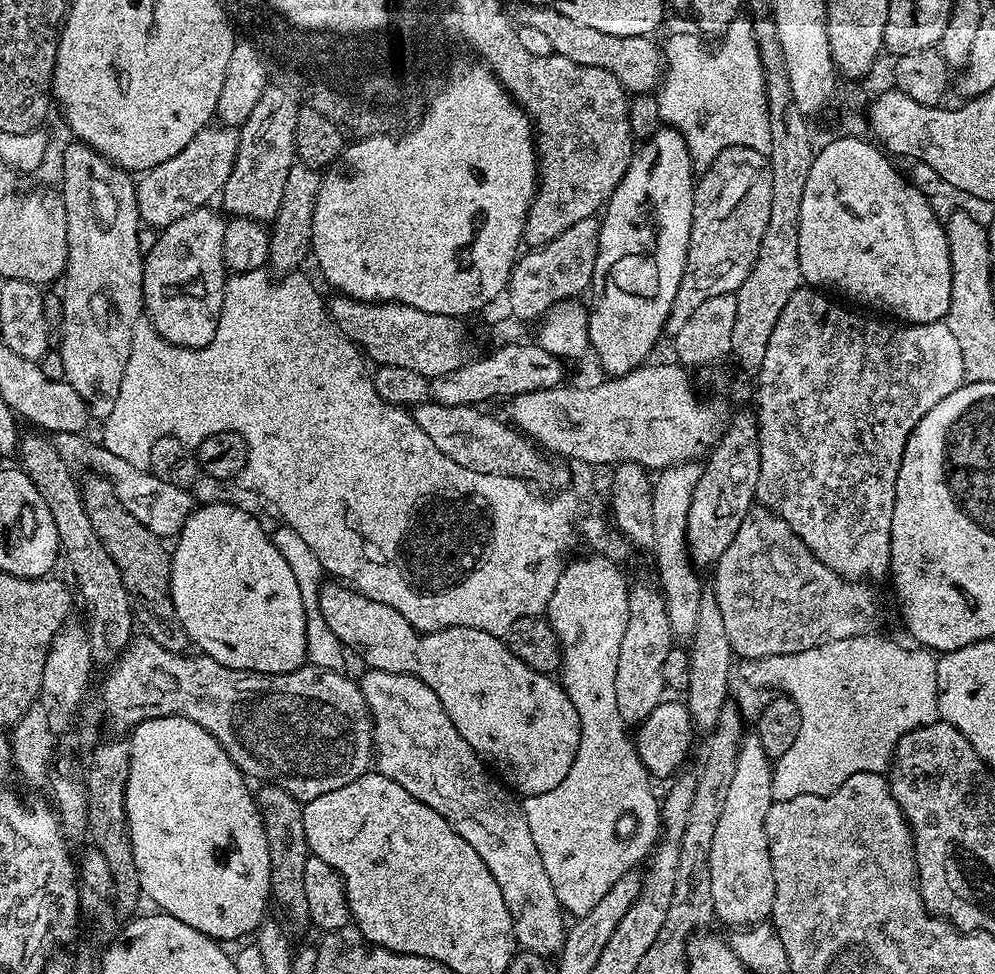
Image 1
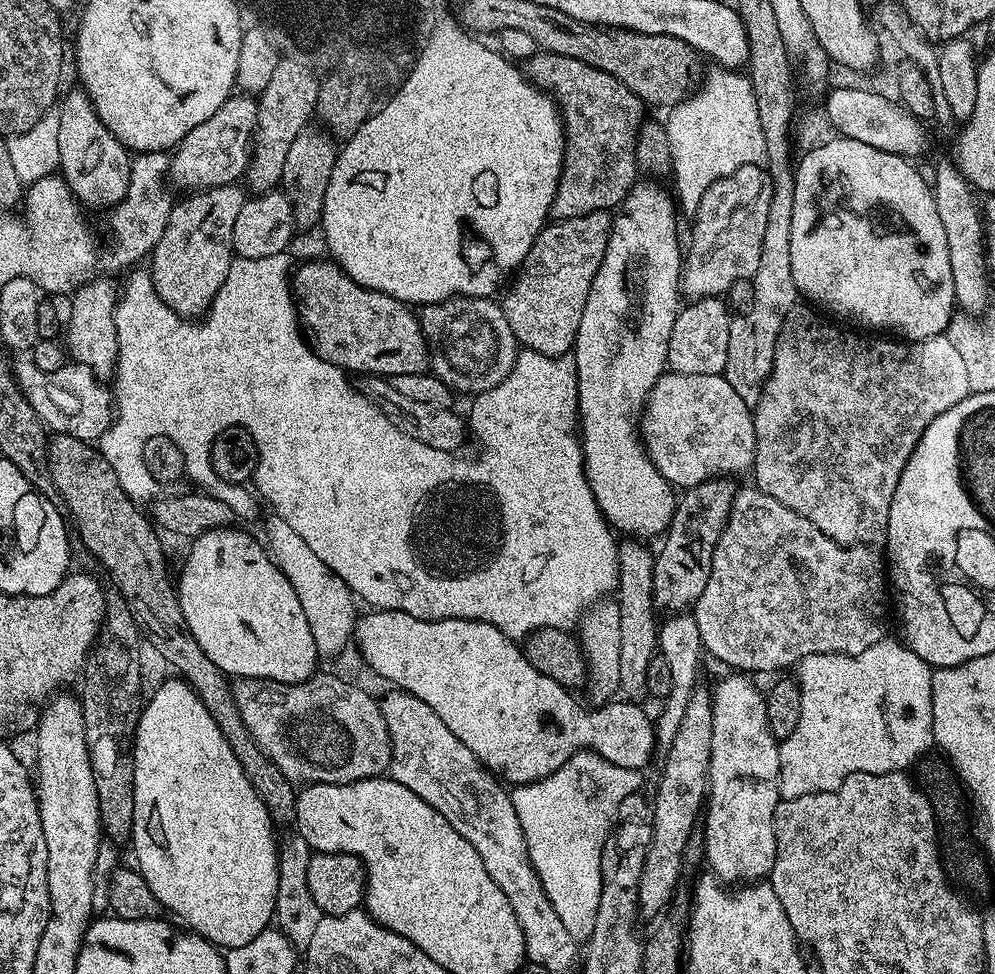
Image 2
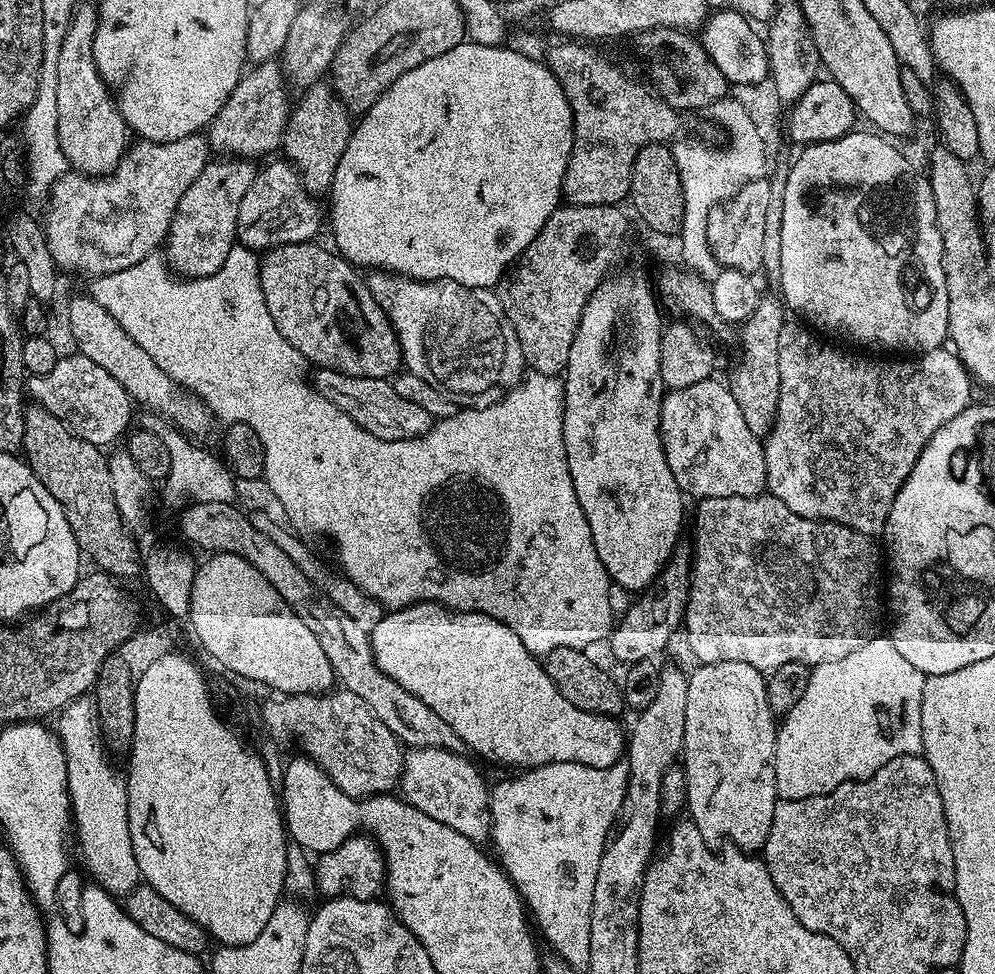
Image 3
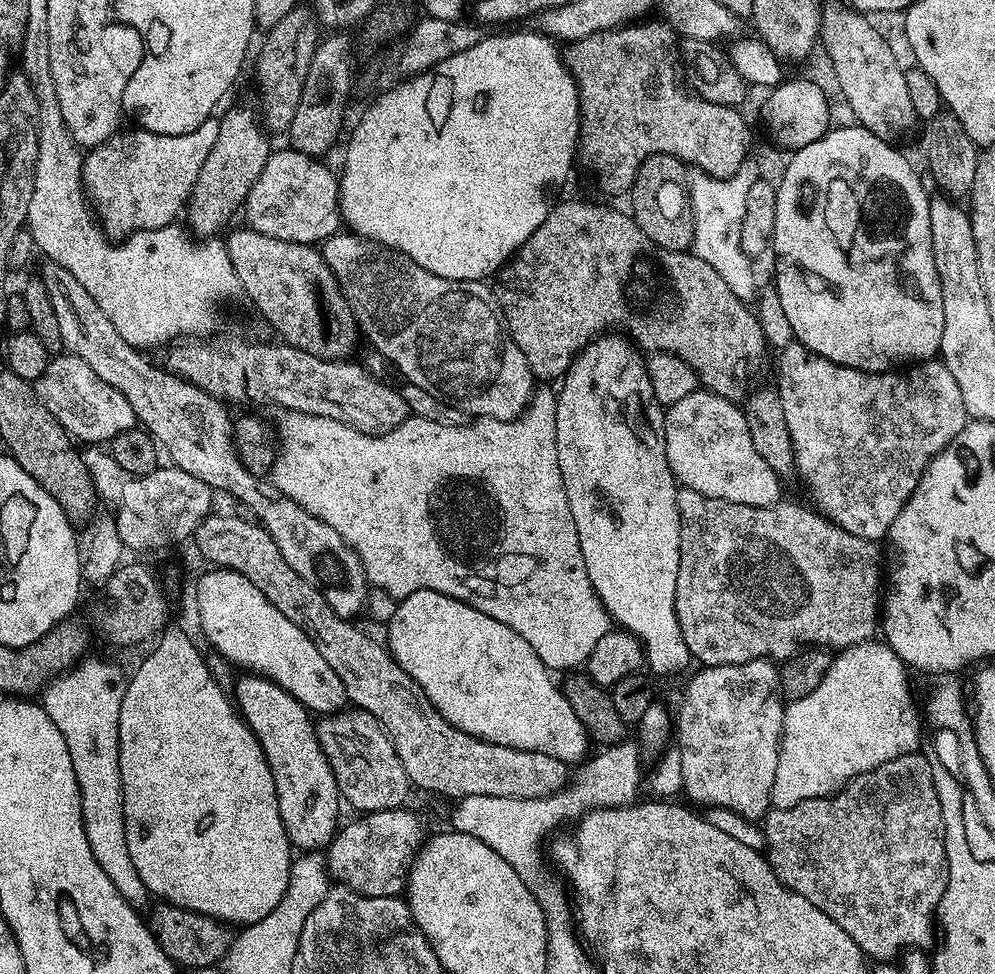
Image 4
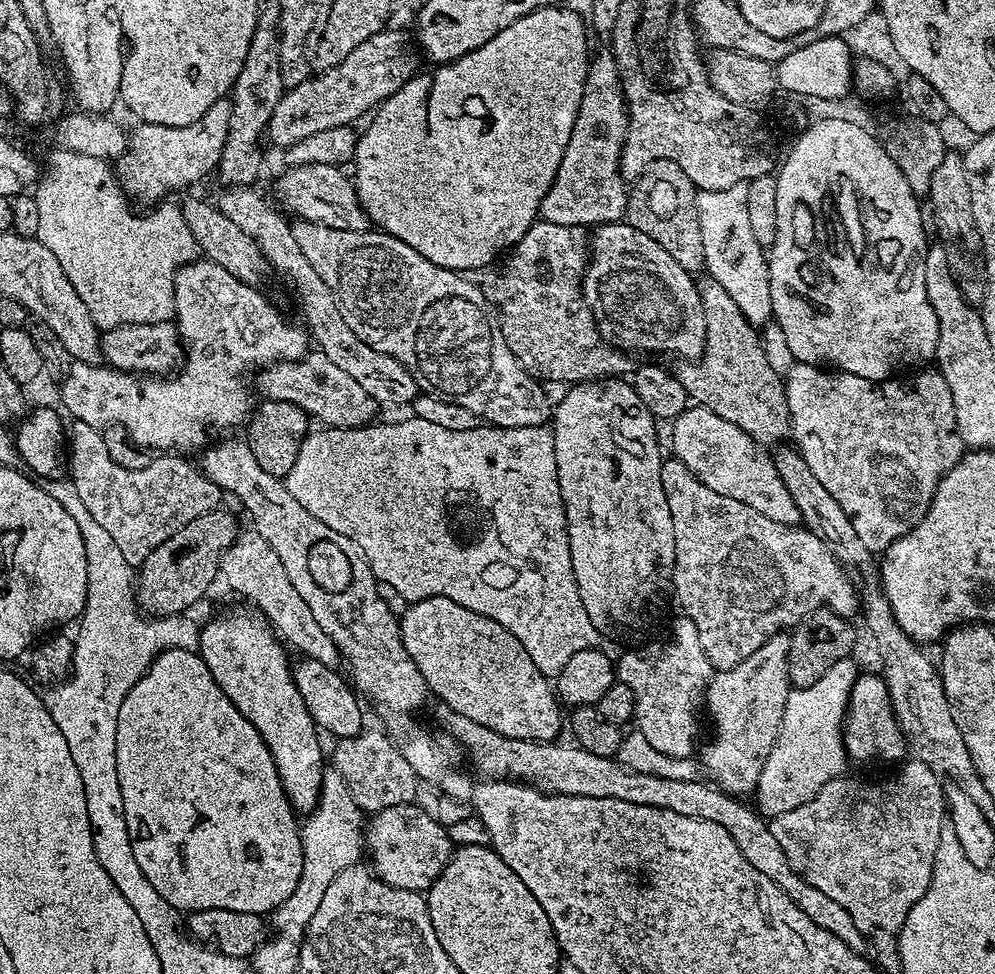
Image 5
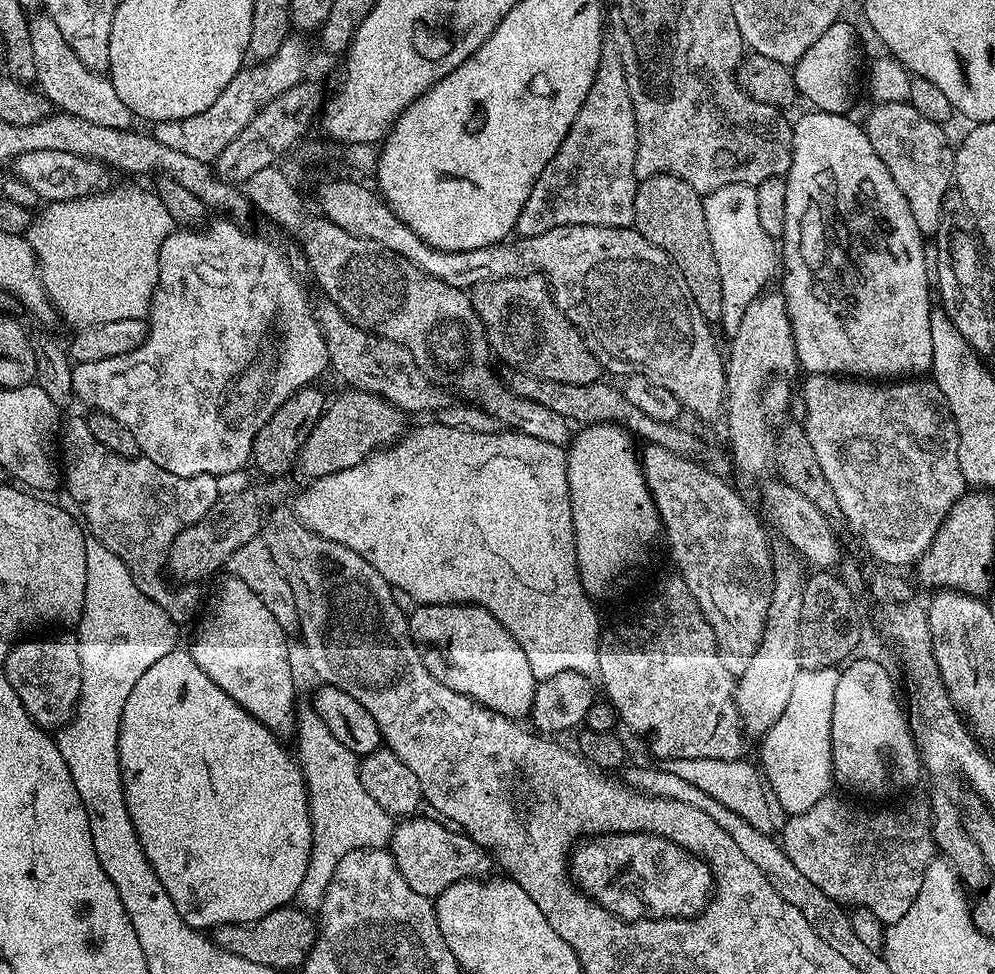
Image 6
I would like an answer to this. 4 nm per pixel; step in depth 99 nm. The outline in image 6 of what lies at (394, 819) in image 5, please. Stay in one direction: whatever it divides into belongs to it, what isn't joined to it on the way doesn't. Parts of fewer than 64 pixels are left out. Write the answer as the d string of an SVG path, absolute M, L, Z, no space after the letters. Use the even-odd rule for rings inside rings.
M417 814L401 819L392 829L390 851L398 870L402 874L402 878L406 878L406 886L410 886L410 890L414 890L418 894L435 898L442 895L450 886L454 886L454 882L487 877L489 875L488 860L490 864L489 853L477 846L463 832L445 826L439 819L431 819L427 820L424 814Z

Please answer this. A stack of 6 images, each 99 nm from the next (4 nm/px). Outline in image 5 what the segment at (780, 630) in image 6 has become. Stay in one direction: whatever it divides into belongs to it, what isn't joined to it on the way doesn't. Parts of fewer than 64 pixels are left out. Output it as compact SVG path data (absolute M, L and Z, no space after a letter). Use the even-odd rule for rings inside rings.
M787 635L771 636L766 643L758 646L746 662L738 662L738 666L717 671L708 683L708 690L704 694L706 716L712 719L712 741L699 753L698 760L709 772L711 783L723 792L728 792L737 798L744 798L755 793L758 782L762 778L762 770L770 758L776 745L776 739L782 726L782 714L786 710L786 698L790 691L788 682L788 651L790 639Z

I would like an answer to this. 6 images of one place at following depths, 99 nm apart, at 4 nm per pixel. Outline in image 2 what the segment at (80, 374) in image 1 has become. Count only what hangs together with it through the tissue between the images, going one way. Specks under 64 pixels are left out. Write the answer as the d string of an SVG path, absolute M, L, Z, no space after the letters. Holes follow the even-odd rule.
M65 91L58 104L58 172L85 209L111 210L128 195L132 169L130 152L122 141L110 134L84 91L75 91ZM97 278L71 293L72 313L66 316L66 352L75 363L86 366L94 375L108 378L116 371L116 356L120 353L116 337L116 302L118 284Z

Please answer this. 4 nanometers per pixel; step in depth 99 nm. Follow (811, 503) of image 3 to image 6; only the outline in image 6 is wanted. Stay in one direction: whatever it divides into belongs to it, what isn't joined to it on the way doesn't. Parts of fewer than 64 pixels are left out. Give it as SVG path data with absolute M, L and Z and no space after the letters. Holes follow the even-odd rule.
M815 374L807 377L808 381L804 384L804 420L802 419L802 427L804 433L808 435L808 441L810 446L814 446L814 454L818 457L818 463L822 465L822 474L826 474L826 482L830 482L830 490L834 490L834 498L838 498L838 506L842 506L842 514L844 515L843 523L849 524L854 531L860 535L860 540L881 560L881 565L884 566L896 566L892 564L908 564L908 566L915 565L919 560L921 554L926 551L930 546L930 542L934 538L934 534L938 534L938 530L942 526L942 522L950 514L950 510L954 505L960 501L960 497L965 495L966 485L964 483L964 475L962 470L958 466L958 426L956 425L956 419L954 414L950 410L950 406L946 402L946 398L942 394L942 390L938 390L938 386L932 383L928 378L908 378L903 382L865 382L860 378L845 378L842 376L817 376Z

